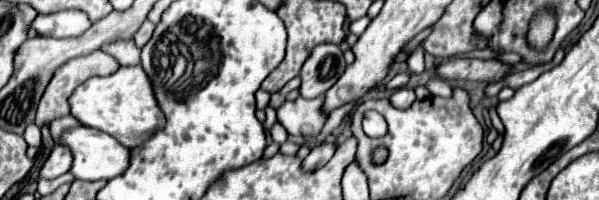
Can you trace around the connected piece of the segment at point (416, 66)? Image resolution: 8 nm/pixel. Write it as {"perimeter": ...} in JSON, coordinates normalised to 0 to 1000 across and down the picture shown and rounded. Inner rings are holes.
{"perimeter":[[[703,220],[683,280],[679,325],[684,365],[701,370],[710,350],[708,245]]]}

